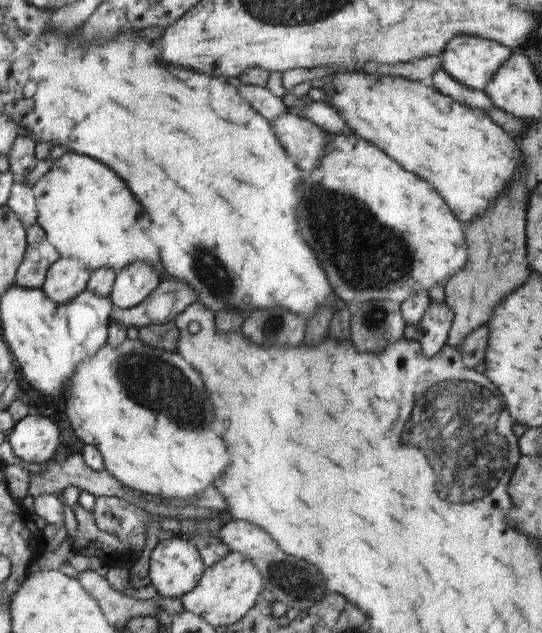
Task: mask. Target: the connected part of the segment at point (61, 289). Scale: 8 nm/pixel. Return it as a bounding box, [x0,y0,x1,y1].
[42,257,90,304]

